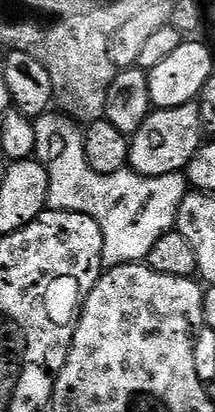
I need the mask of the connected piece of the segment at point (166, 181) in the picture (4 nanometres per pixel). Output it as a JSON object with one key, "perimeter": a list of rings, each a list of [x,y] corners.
{"perimeter":[[[49,113],[35,120],[36,153],[35,158],[44,166],[50,181],[48,207],[53,211],[73,211],[98,222],[103,235],[103,263],[105,268],[120,264],[143,262],[149,255],[154,242],[175,226],[184,196],[189,194],[190,184],[183,174],[146,177],[131,169],[118,173],[100,175],[86,161],[84,152],[84,133],[75,119],[63,113]]]}

